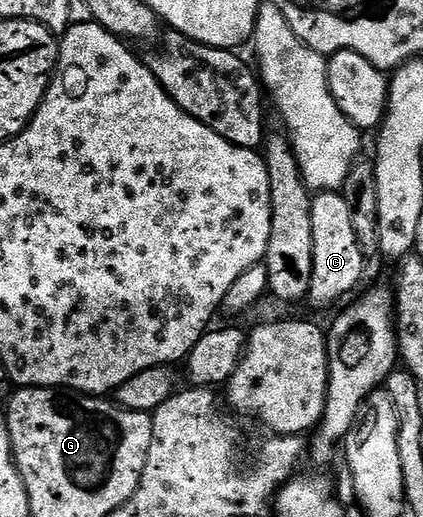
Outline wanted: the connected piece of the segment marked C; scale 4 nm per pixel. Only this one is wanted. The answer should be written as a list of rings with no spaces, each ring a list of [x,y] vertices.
[[[318,192],[311,200],[312,218],[312,280],[308,302],[314,306],[334,306],[341,298],[349,299],[362,273],[366,270],[367,255],[362,253],[352,228],[348,200],[340,192]]]

